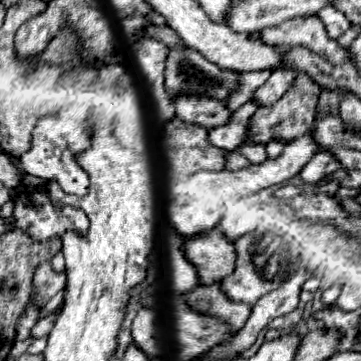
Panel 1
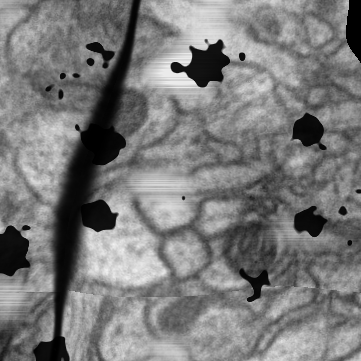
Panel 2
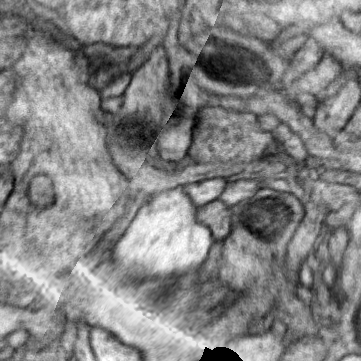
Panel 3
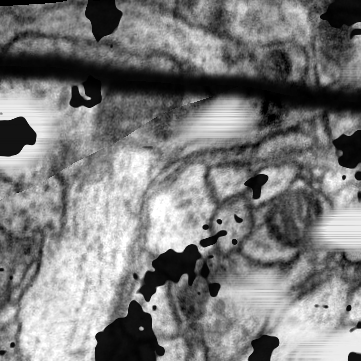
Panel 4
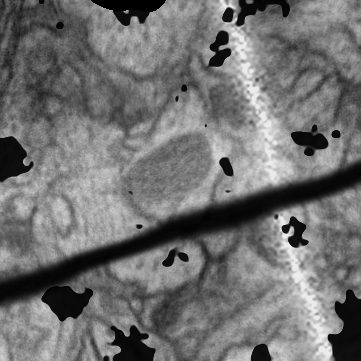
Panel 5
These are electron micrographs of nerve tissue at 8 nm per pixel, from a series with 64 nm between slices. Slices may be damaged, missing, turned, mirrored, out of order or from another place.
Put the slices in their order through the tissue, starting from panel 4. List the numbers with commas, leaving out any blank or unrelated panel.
4, 2, 1, 5, 3

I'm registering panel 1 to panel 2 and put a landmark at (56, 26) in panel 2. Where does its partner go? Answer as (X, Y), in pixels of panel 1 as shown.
(66, 14)

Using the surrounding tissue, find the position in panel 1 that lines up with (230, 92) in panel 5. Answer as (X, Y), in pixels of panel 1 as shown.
(188, 59)

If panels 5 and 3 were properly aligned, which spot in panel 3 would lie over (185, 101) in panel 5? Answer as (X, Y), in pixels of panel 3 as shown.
(155, 73)

